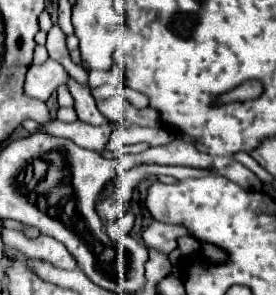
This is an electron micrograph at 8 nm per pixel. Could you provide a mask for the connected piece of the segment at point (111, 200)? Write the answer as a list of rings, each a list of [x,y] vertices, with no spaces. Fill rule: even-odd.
[[[136,166],[132,170],[128,170],[126,174],[122,174],[114,186],[114,192],[102,200],[98,214],[102,220],[112,220],[116,216],[120,216],[126,208],[128,202],[132,198],[132,190],[138,186],[138,182],[142,182],[146,176],[174,176],[178,180],[186,180],[186,178],[204,178],[204,176],[212,176],[214,172],[200,168],[188,168],[188,166]]]

